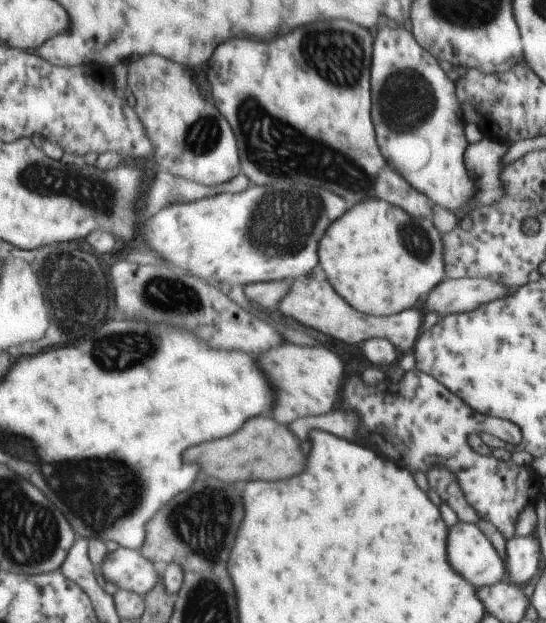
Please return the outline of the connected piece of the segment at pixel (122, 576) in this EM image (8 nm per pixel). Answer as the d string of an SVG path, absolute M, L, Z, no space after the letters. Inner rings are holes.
M112 546L96 568L100 568L102 576L106 581L110 580L114 588L124 588L143 596L159 579L161 567L143 557L138 549Z

